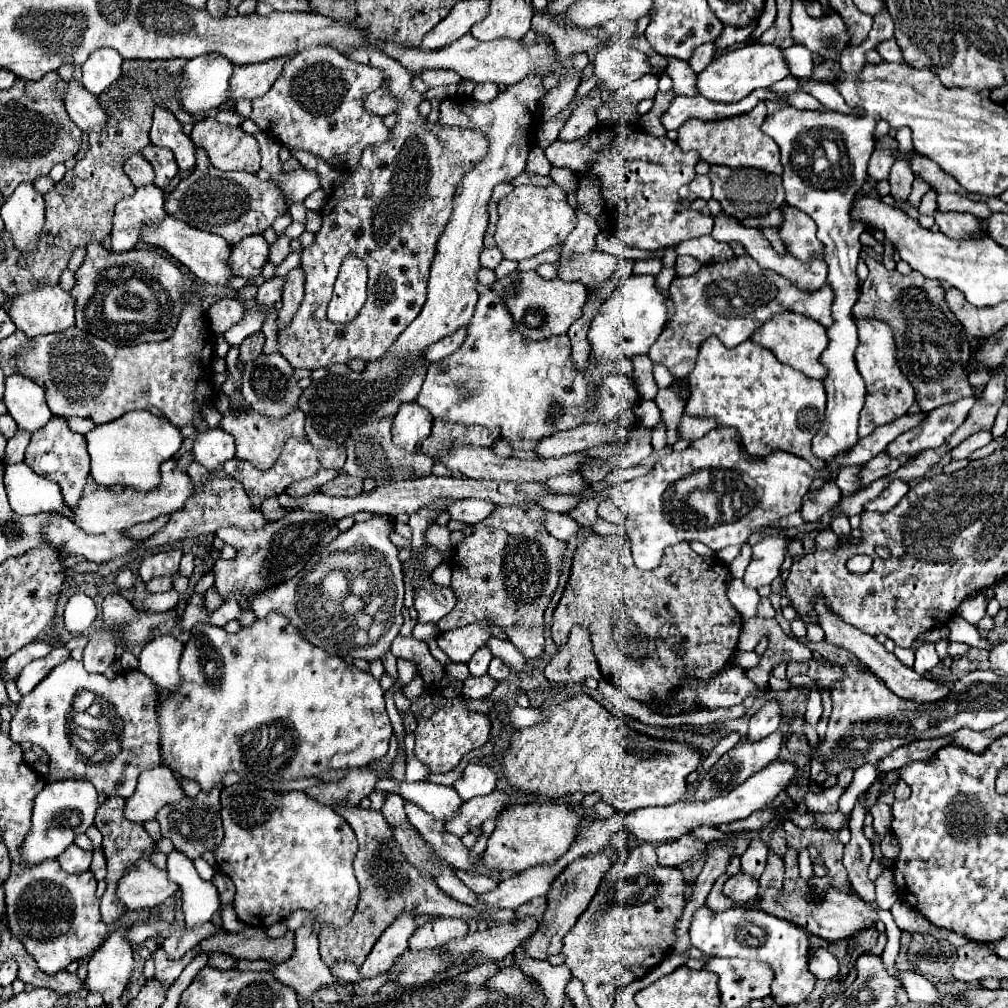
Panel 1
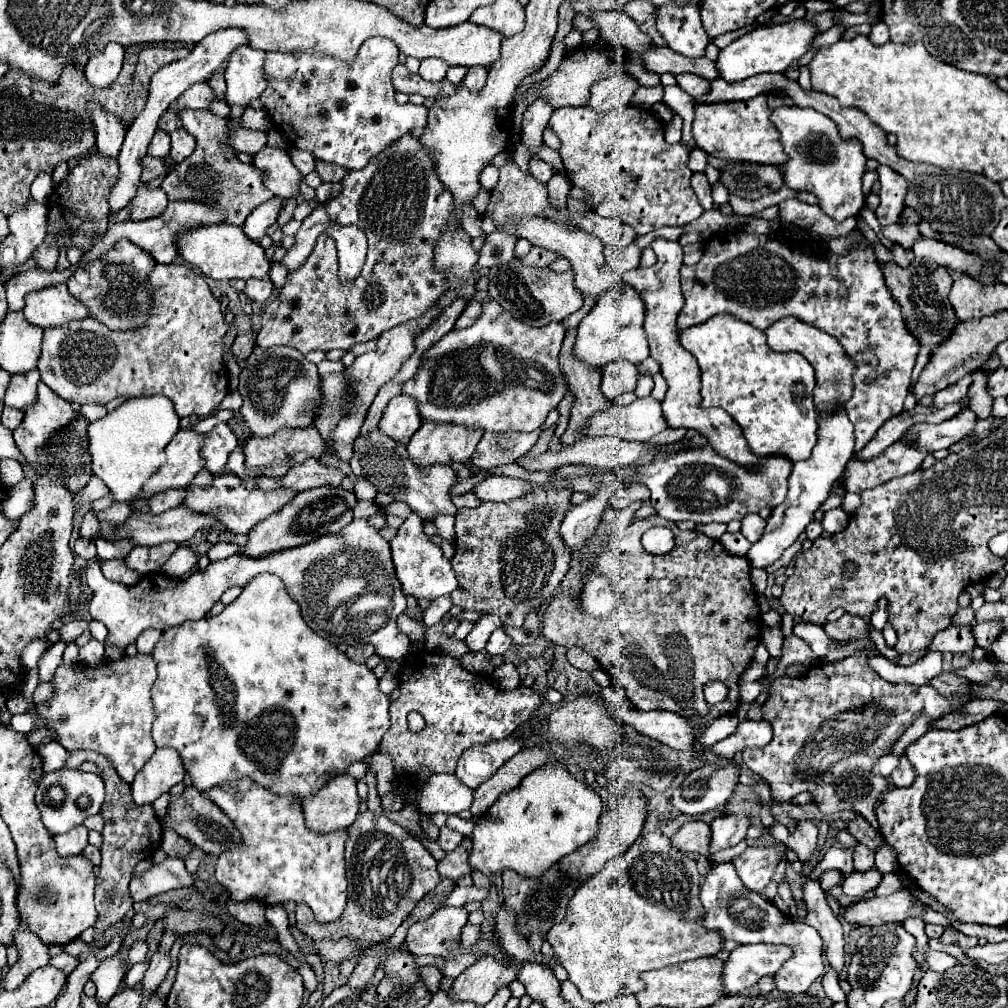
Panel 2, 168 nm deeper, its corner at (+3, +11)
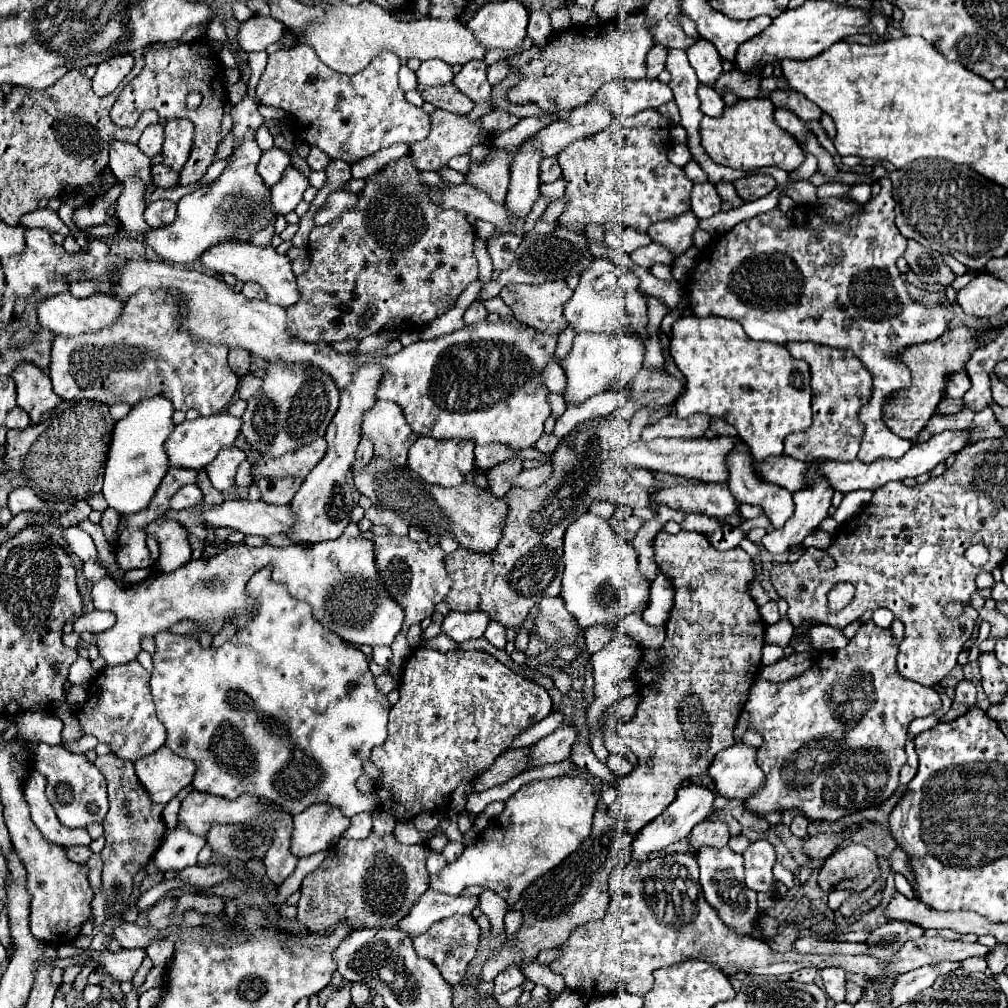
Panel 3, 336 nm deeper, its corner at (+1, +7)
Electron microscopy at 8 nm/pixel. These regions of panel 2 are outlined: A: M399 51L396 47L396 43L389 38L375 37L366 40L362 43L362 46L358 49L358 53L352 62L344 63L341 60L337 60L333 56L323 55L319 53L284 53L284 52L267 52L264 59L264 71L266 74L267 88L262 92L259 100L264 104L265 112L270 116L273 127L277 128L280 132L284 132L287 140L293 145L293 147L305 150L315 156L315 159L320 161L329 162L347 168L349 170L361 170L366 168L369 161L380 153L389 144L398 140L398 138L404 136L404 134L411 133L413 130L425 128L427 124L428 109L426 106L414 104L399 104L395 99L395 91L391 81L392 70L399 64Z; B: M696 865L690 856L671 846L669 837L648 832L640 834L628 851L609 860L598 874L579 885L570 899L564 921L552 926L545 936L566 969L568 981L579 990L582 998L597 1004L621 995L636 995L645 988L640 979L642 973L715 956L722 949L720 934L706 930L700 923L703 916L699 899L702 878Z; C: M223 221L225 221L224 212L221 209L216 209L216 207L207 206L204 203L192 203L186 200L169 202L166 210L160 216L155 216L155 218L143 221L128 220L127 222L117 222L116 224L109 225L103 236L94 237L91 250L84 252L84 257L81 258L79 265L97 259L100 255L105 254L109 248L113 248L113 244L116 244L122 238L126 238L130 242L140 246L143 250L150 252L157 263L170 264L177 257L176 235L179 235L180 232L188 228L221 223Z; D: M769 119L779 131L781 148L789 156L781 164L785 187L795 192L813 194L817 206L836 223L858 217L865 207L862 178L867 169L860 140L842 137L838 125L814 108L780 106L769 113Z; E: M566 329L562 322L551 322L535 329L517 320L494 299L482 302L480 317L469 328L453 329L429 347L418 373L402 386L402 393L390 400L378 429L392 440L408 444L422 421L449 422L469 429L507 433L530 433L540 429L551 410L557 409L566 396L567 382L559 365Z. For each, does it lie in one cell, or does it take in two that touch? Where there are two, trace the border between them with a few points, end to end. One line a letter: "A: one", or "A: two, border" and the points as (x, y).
A: one
B: one
C: one
D: one
E: two, border (402, 393), (410, 395), (417, 402), (420, 417), (423, 420)

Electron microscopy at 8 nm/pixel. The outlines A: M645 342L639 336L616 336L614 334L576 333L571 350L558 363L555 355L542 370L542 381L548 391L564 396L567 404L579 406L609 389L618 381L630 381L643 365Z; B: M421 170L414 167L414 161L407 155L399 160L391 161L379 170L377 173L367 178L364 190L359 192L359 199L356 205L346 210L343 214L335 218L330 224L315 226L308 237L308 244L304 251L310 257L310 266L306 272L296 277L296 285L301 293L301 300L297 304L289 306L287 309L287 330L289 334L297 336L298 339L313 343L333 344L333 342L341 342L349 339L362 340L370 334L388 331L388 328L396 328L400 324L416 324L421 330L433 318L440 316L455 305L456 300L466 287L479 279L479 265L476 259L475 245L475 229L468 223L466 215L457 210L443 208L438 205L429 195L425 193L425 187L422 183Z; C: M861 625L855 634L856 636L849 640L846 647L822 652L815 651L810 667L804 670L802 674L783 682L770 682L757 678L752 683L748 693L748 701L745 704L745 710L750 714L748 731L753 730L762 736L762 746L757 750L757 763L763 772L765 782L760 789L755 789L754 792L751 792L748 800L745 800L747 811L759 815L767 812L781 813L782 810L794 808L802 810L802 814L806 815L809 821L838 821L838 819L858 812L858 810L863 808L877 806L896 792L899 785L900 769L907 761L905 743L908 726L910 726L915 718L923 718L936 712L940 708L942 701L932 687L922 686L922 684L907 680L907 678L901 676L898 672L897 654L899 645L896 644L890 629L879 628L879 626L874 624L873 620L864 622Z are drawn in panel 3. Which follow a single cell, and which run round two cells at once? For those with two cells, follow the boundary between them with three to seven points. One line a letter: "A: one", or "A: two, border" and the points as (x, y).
A: two, border (559, 362), (564, 376), (563, 394)
B: one
C: one

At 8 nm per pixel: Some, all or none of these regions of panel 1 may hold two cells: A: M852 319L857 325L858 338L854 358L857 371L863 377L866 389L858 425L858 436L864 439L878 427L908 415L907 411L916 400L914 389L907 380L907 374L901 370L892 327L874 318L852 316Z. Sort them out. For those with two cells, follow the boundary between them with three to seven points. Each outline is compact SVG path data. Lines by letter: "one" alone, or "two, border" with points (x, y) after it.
A: one

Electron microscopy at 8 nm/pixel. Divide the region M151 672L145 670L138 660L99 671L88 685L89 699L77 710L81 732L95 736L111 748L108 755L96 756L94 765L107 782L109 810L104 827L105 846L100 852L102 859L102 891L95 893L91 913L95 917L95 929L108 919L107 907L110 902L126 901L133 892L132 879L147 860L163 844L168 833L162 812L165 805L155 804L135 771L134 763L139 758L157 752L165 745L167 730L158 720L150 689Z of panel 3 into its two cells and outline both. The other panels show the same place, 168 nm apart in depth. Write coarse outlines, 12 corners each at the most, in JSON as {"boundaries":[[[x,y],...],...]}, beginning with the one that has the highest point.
{"boundaries":[[[138,660],[99,671],[81,732],[137,763],[165,745]],[[96,756],[107,782],[102,891],[95,929],[110,902],[132,879],[168,833],[131,760]]]}

